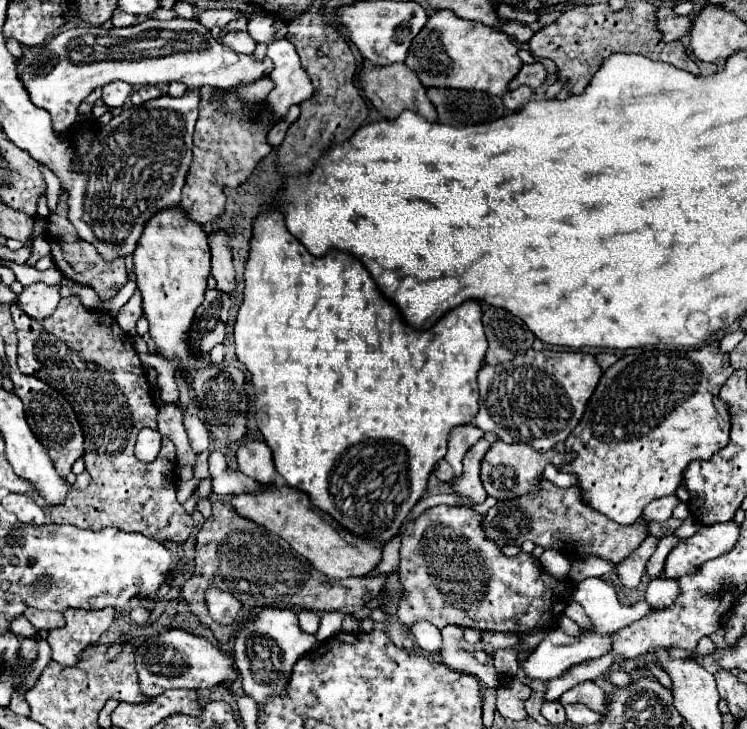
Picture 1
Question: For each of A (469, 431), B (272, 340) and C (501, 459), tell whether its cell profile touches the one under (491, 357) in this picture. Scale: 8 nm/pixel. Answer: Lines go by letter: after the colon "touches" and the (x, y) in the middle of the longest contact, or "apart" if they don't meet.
A: apart
B: touches (484, 333)
C: apart

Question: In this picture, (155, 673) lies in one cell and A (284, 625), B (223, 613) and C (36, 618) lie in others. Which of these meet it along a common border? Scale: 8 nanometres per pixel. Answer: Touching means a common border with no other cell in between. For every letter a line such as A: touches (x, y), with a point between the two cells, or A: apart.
A: touches (236, 667)
B: apart
C: apart

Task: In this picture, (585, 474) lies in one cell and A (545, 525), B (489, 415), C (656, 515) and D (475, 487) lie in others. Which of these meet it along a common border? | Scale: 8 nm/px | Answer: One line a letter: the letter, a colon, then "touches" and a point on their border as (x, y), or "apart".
A: touches (600, 512)
B: touches (585, 407)
C: touches (654, 500)
D: apart

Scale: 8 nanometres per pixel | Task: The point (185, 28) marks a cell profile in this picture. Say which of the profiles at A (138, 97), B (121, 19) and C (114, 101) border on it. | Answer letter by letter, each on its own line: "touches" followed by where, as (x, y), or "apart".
A: touches (144, 85)
B: touches (130, 25)
C: touches (119, 80)

